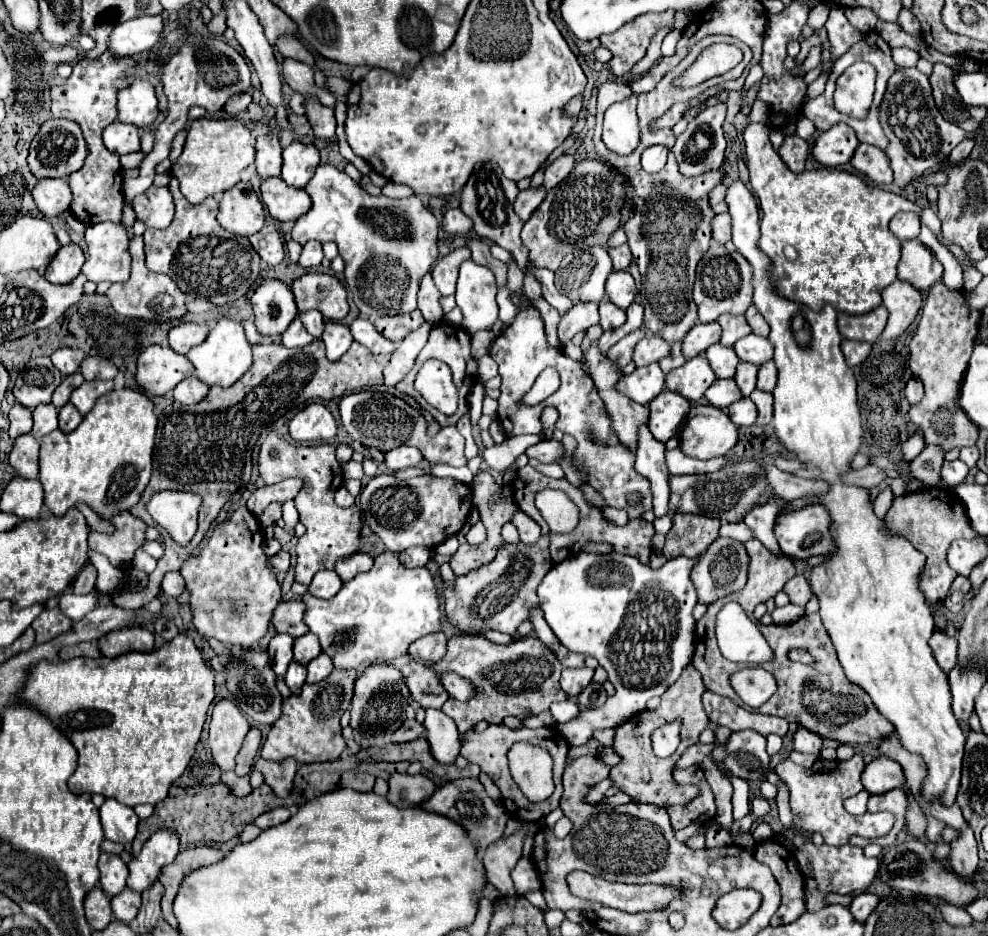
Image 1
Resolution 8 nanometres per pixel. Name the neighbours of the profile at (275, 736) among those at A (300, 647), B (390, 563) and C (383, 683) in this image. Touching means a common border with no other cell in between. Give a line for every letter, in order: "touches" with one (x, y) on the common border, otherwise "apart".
A: apart
B: touches (350, 670)
C: touches (354, 687)

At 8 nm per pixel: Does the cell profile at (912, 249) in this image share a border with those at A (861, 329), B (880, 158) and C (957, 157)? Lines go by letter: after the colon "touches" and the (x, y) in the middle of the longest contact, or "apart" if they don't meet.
A: apart
B: apart
C: apart

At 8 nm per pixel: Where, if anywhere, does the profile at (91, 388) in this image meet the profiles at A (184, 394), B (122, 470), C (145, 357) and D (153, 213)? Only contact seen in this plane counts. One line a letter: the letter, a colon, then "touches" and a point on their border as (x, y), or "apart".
A: apart
B: touches (98, 398)
C: apart
D: apart

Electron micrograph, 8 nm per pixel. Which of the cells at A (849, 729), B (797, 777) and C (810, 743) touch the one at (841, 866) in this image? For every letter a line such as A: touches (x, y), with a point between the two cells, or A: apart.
A: apart
B: touches (835, 845)
C: apart

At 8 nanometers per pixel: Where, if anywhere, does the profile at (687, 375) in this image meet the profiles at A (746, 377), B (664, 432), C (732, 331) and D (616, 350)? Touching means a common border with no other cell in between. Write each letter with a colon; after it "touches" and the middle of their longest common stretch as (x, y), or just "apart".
A: apart
B: touches (679, 394)
C: apart
D: apart

